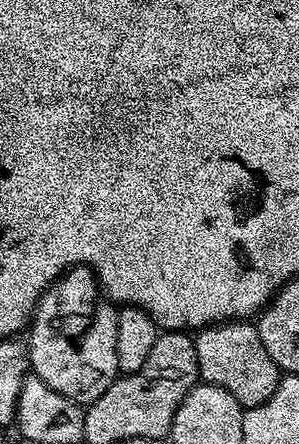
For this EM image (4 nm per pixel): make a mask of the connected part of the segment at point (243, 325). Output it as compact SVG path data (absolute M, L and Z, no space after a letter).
M227 322L217 326L206 326L194 336L198 374L205 383L220 386L242 404L243 409L255 408L272 394L283 378L283 373L272 362L264 342L260 342L257 327L250 322Z

